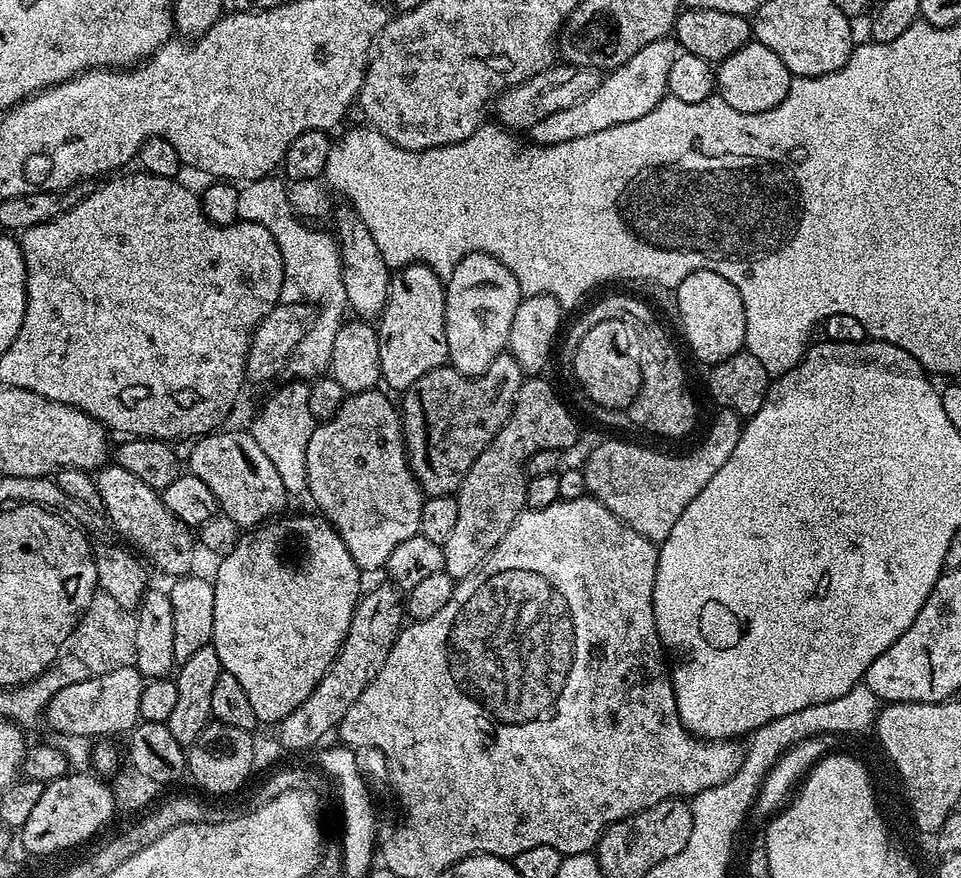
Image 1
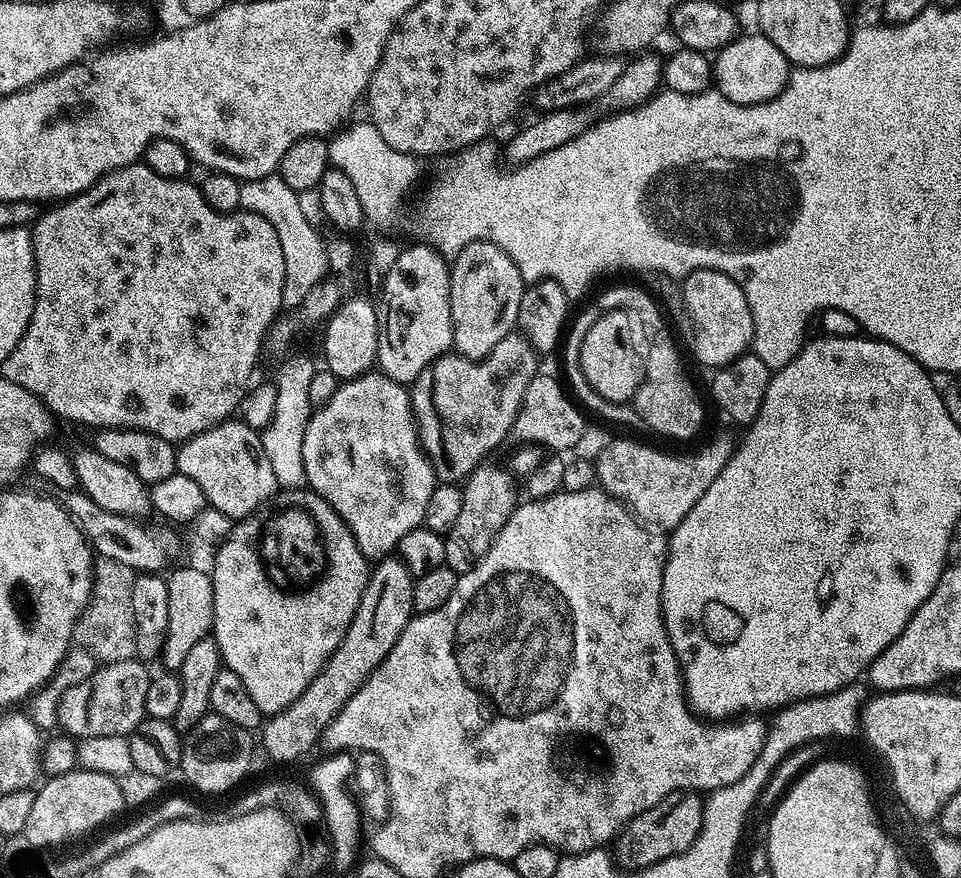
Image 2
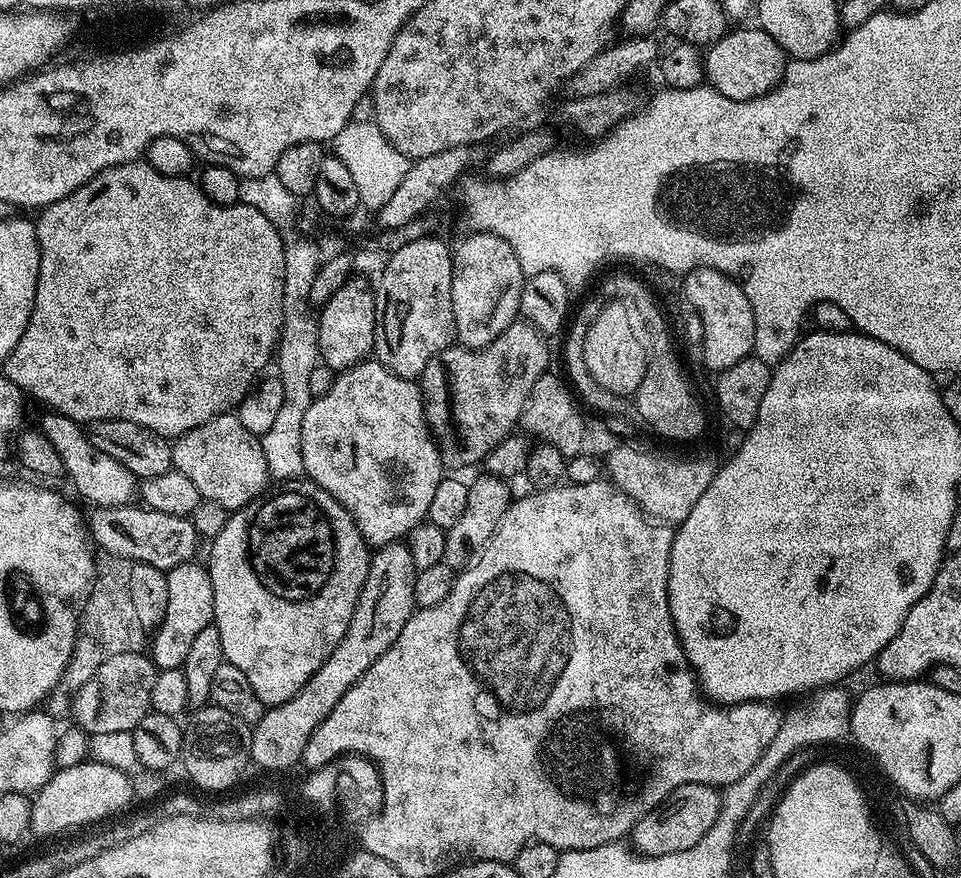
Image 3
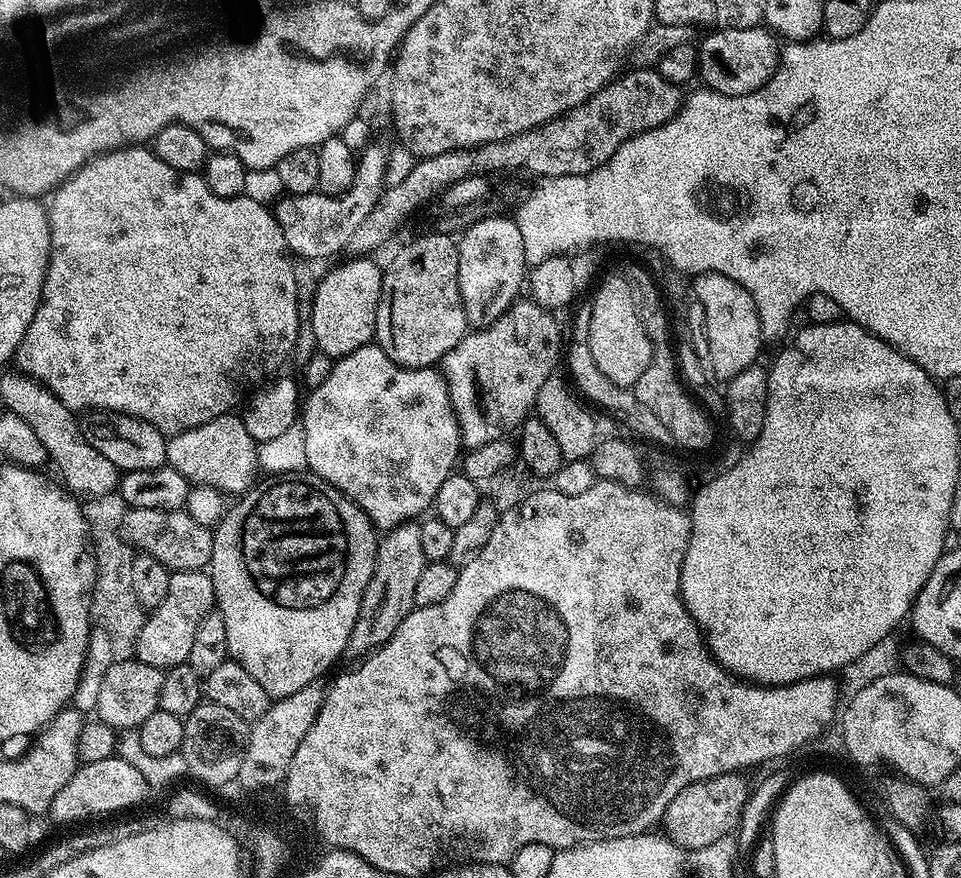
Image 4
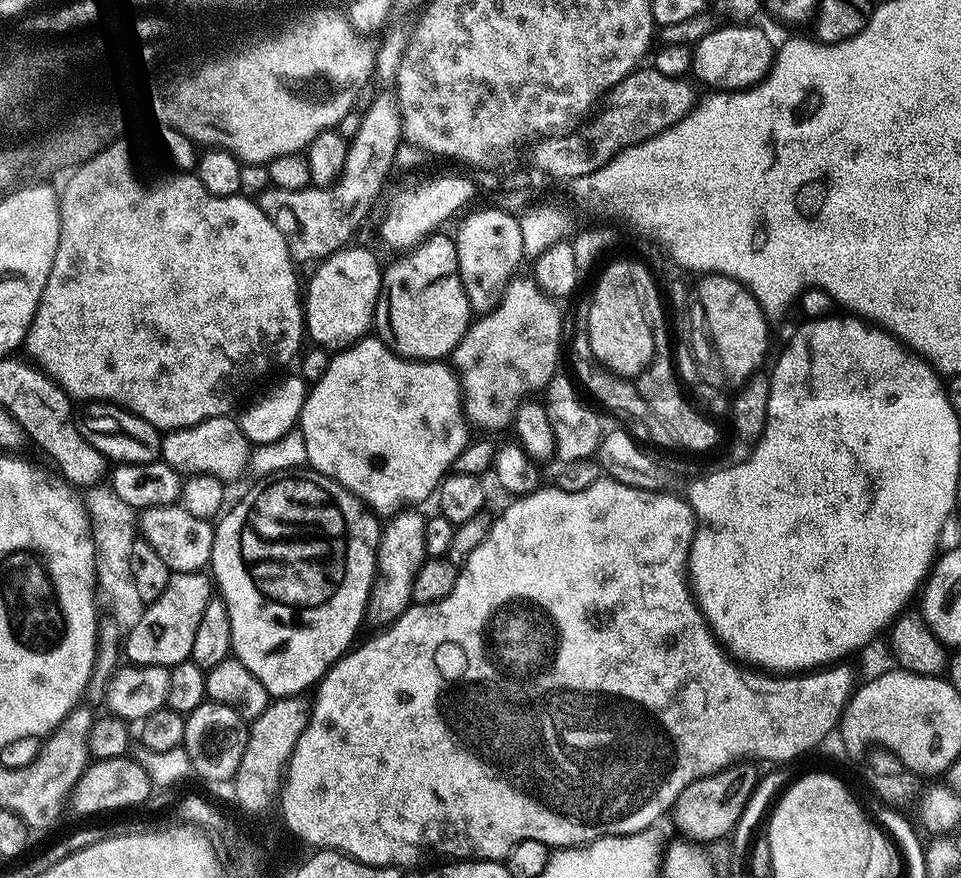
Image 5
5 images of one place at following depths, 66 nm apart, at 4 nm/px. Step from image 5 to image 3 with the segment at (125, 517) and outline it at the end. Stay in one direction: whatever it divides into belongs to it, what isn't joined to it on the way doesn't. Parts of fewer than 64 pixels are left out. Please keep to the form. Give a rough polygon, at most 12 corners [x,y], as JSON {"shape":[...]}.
{"shape":[[95,555],[81,633],[112,654],[141,649],[132,562]]}

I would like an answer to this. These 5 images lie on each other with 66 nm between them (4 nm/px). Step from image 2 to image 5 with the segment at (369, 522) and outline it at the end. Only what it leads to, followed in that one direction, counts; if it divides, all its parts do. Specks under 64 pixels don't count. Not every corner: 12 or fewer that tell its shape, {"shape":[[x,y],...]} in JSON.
{"shape":[[369,334],[329,359],[307,467],[377,517],[470,443],[459,375]]}

